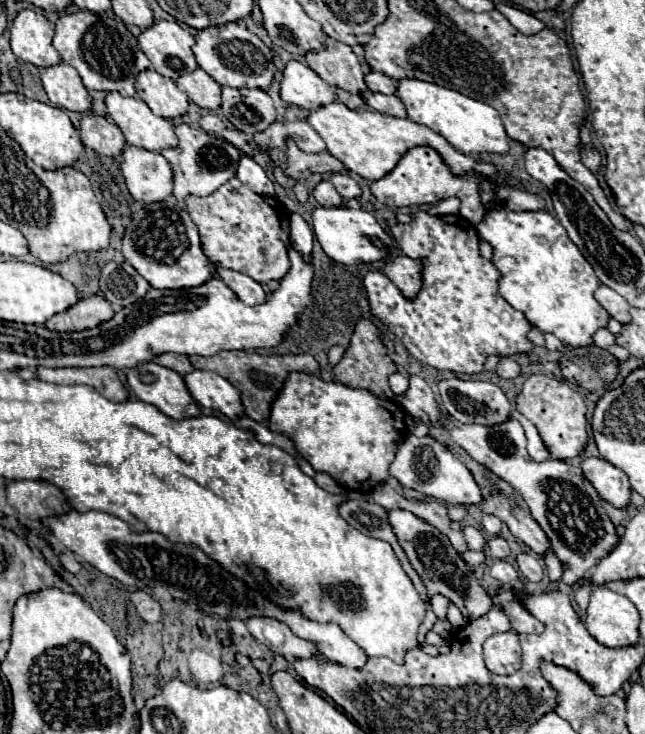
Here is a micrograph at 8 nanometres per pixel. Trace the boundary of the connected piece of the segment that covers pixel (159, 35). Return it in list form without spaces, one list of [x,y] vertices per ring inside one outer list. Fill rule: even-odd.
[[[156,20],[138,36],[138,48],[148,56],[156,72],[172,80],[198,68],[192,46],[194,36],[168,20]]]

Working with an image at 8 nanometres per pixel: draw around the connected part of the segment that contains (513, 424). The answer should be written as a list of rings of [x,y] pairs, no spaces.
[[[448,416],[444,426],[458,446],[462,446],[476,462],[484,464],[496,476],[512,484],[514,490],[522,496],[532,518],[546,532],[560,562],[568,564],[562,574],[562,582],[572,586],[618,544],[616,528],[602,508],[596,488],[592,488],[592,484],[586,480],[580,466],[572,466],[554,458],[534,462],[526,450],[526,436],[518,420],[508,420],[498,426],[480,426],[460,424]]]

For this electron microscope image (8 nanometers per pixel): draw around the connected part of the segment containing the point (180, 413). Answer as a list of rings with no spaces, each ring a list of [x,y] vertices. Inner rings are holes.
[[[140,362],[138,366],[124,372],[132,392],[142,402],[156,406],[168,418],[184,420],[200,414],[198,404],[190,396],[178,372],[158,366],[154,362]]]

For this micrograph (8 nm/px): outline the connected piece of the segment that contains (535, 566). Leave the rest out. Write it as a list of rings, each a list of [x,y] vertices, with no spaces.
[[[522,552],[516,556],[516,562],[518,562],[518,570],[530,580],[530,582],[540,582],[542,576],[544,576],[544,568],[540,566],[538,558],[528,554],[528,552]]]

